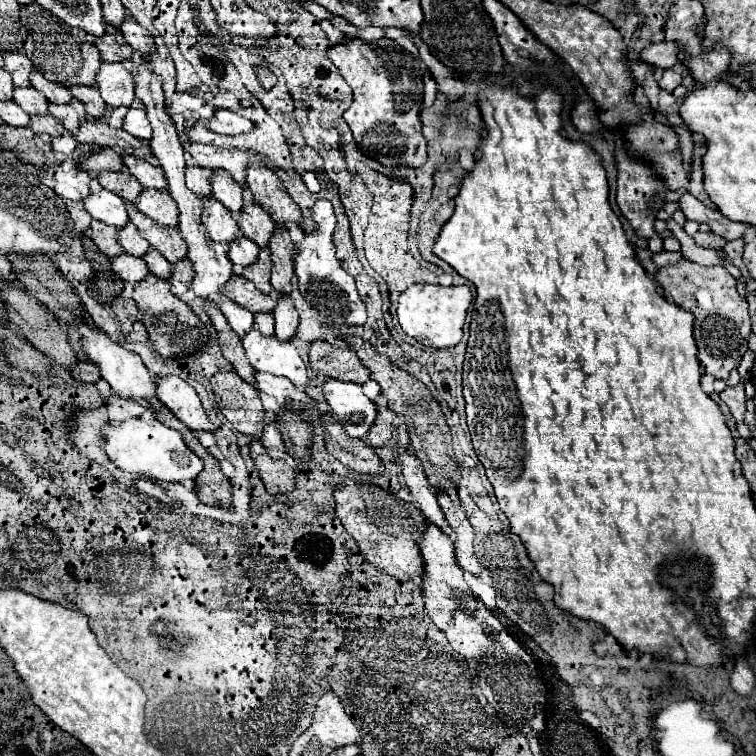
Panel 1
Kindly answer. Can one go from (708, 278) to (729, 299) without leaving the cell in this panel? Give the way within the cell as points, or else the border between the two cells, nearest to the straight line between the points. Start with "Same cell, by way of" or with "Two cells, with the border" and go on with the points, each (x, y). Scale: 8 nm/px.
Same cell, by way of (717, 292)

